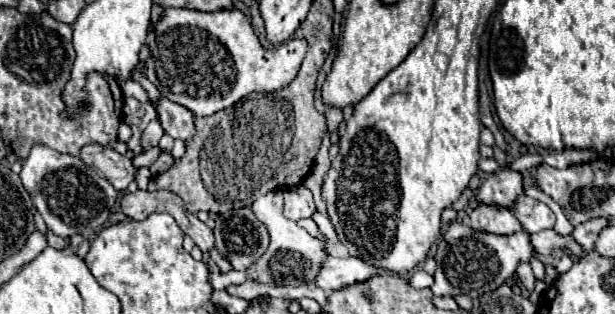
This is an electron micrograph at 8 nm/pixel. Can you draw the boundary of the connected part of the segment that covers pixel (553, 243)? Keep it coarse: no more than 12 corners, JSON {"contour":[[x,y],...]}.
{"contour":[[554,230],[532,234],[530,242],[538,256],[566,250],[570,256],[588,254],[572,236]]}

